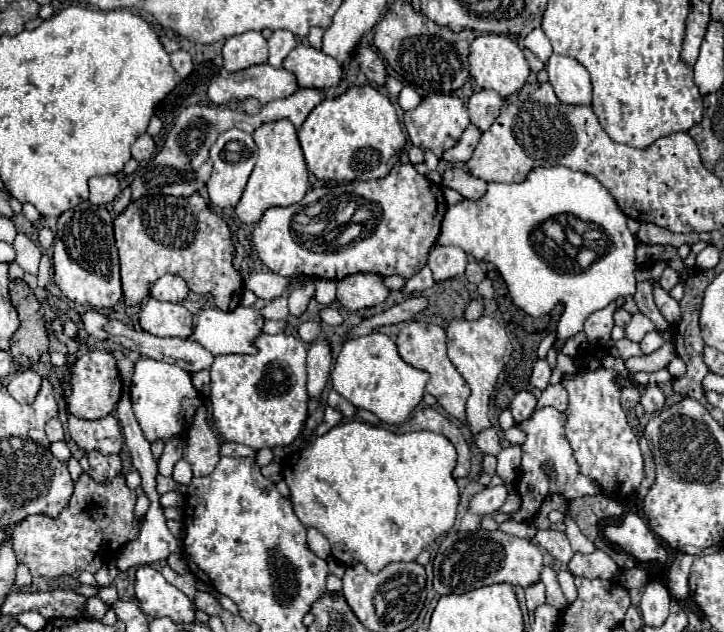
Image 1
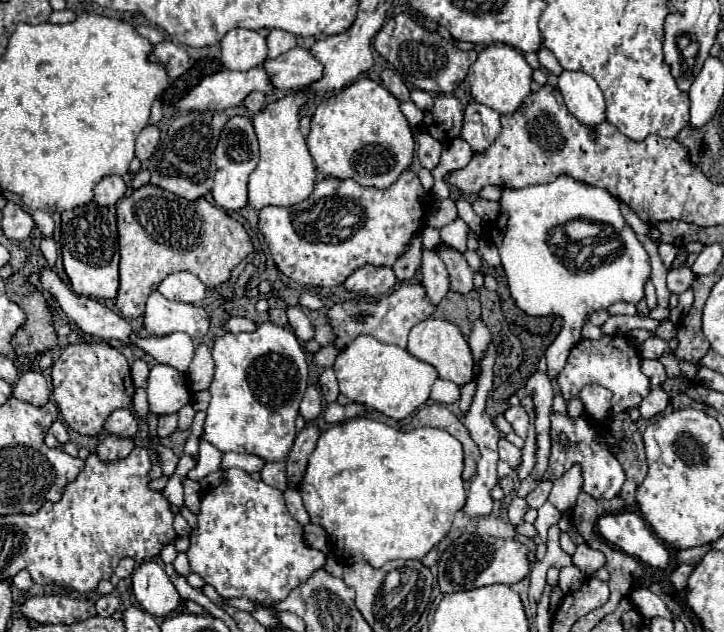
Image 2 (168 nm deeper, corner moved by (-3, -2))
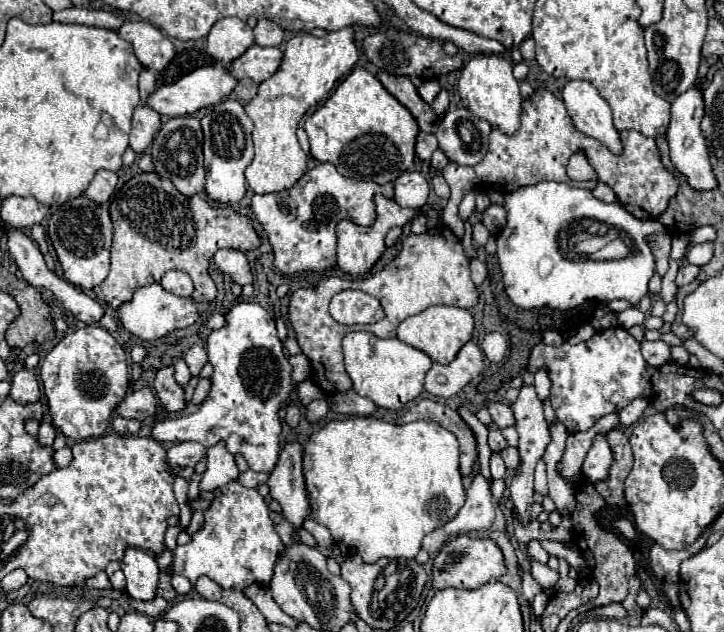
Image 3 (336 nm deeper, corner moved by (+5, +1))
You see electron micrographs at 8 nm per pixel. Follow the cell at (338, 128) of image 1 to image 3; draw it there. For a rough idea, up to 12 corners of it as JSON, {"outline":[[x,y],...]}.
{"outline":[[355,66],[305,120],[311,156],[387,184],[413,164],[411,112]]}

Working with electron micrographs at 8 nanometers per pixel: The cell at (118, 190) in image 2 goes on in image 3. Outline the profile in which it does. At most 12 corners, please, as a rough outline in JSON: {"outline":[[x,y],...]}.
{"outline":[[99,170],[85,196],[97,204],[111,198],[117,174]]}

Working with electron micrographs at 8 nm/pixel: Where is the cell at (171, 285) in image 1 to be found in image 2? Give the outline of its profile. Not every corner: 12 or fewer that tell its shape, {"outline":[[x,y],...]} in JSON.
{"outline":[[171,273],[159,293],[181,303],[201,303],[207,287],[193,273]]}

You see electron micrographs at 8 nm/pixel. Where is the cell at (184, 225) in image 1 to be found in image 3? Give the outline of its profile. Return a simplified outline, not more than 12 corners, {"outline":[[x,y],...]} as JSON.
{"outline":[[141,172],[111,198],[117,310],[183,270],[215,300],[221,248],[255,250],[247,216]]}

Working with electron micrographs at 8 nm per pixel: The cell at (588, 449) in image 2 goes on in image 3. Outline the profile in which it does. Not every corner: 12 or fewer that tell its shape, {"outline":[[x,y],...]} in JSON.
{"outline":[[597,434],[583,462],[583,476],[597,484],[607,480],[611,448]]}

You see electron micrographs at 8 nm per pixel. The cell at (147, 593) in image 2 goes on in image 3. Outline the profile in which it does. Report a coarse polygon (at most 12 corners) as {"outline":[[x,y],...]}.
{"outline":[[127,548],[121,570],[133,600],[155,598],[159,566],[153,554]]}

